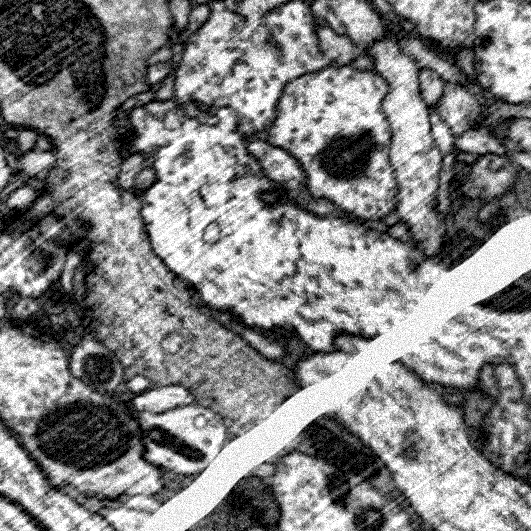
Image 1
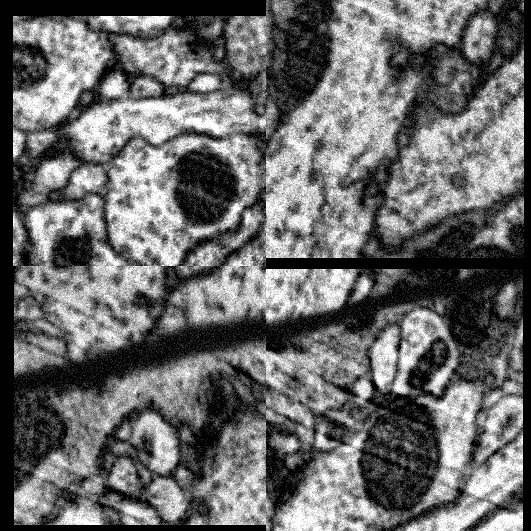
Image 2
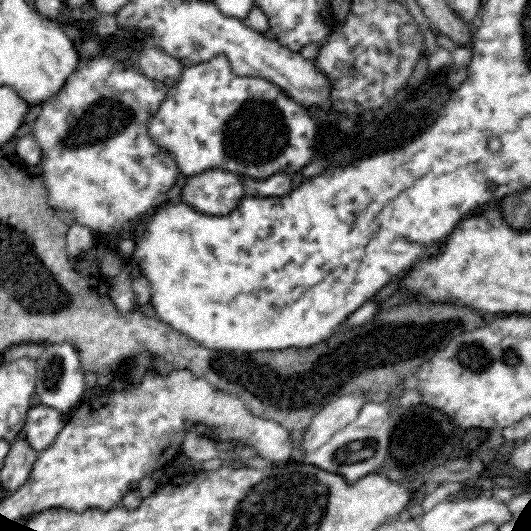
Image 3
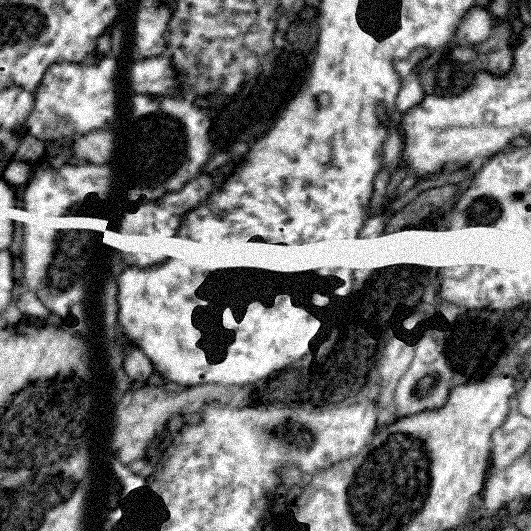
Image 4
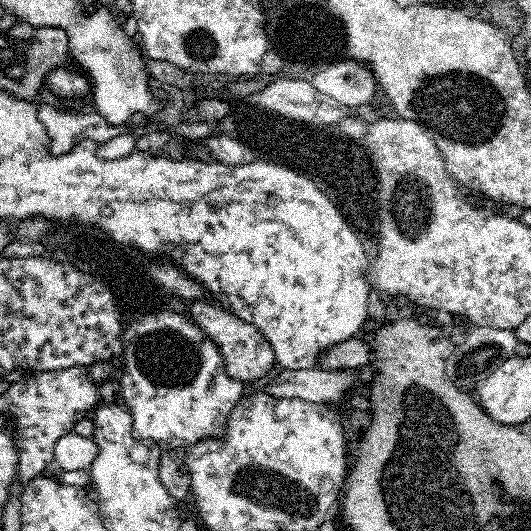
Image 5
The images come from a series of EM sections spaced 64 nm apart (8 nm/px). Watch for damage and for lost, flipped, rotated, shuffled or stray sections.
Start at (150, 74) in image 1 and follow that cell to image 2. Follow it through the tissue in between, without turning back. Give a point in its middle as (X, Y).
(85, 276)

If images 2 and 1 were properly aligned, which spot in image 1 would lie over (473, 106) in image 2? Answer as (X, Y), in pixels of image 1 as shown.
(482, 460)

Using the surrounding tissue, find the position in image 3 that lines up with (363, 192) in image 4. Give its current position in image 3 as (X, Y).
(390, 269)

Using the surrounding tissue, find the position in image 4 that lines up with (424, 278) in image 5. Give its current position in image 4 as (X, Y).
(207, 438)

